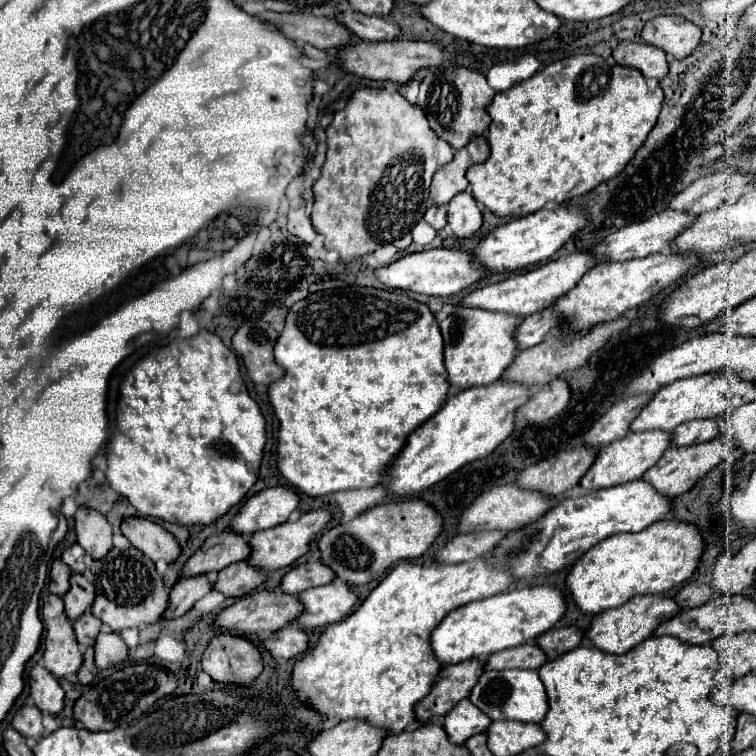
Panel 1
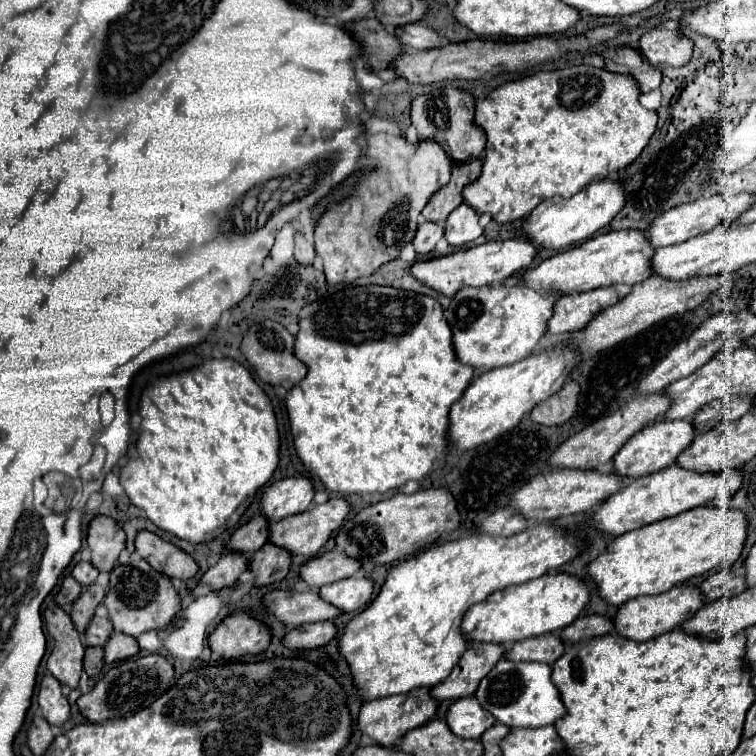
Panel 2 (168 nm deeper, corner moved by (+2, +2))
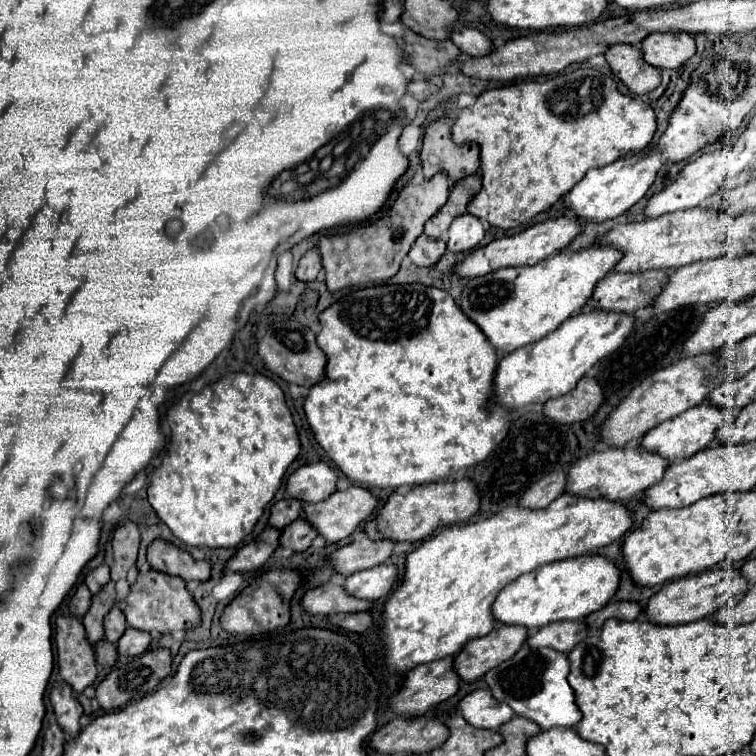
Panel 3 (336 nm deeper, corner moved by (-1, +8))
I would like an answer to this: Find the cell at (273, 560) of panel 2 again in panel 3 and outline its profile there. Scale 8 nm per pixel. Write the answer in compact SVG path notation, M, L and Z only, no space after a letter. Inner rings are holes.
M300 517L300 519L296 519L294 523L290 523L286 529L282 529L278 543L280 543L280 547L284 547L284 549L292 549L294 553L296 553L296 551L306 551L316 535L318 535L318 533L310 527L310 523L306 523L306 521Z

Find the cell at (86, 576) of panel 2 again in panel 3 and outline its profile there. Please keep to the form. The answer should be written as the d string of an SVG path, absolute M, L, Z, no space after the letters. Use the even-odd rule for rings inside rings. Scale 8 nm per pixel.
M100 565L92 571L88 571L88 575L86 575L86 585L92 593L100 591L100 587L104 587L108 581L110 581L110 569L106 565Z

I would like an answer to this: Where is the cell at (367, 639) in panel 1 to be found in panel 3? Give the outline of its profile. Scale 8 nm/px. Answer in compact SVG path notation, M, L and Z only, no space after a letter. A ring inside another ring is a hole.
M560 495L546 509L526 511L512 505L484 521L446 527L406 557L402 583L390 593L388 601L384 603L384 625L378 633L378 639L384 649L384 665L388 673L404 675L420 663L458 655L468 641L484 637L494 627L490 607L502 587L544 563L594 553L600 547L606 547L622 537L630 525L630 513L622 503L610 503L606 499L570 499L570 495Z

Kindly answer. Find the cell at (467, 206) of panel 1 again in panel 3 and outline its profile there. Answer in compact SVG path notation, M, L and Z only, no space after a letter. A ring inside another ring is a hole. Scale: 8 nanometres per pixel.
M472 213L458 215L448 229L448 249L452 253L464 253L474 249L484 237L484 225Z

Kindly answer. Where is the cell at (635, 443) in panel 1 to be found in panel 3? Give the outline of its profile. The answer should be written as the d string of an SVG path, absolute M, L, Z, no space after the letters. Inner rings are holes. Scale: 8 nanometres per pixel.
M700 403L700 405L696 405L696 407L692 407L692 409L684 411L684 413L680 413L678 417L672 417L672 419L668 419L668 421L660 423L658 427L650 429L650 431L642 437L640 445L642 445L646 451L664 457L664 459L670 461L670 463L676 463L676 461L682 461L682 459L694 455L696 451L708 447L708 445L714 441L716 429L722 427L722 423L732 423L732 421L734 421L734 415L736 415L734 411L716 409L716 407L708 405L708 403Z

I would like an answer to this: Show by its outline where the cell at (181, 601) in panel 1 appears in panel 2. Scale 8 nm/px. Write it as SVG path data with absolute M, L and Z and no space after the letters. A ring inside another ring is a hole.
M227 553L223 555L215 567L211 567L197 585L197 597L207 595L209 591L221 591L225 587L233 587L241 573L249 569L249 557L243 553Z

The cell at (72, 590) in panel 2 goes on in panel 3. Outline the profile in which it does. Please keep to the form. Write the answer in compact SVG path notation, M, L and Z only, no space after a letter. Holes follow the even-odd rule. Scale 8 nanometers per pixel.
M80 583L76 587L76 591L74 591L74 595L68 601L70 613L76 615L76 617L82 617L88 611L88 607L90 607L90 597L92 597L92 593L88 591L88 587L84 583Z

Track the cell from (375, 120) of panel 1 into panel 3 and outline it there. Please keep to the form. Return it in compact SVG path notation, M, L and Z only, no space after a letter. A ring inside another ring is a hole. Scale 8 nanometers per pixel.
M444 171L434 175L432 179L424 179L422 183L408 181L394 197L394 203L384 211L384 215L362 223L348 233L342 235L324 235L320 239L320 257L326 269L326 285L330 291L338 291L350 285L366 285L386 281L396 275L400 269L400 261L410 251L412 243L422 235L426 219L446 203L450 191L450 183Z

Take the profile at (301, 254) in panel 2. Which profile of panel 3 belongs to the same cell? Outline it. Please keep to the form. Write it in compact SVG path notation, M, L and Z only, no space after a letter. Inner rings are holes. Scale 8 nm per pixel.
M308 249L308 251L302 255L300 263L298 263L296 279L300 279L300 281L312 281L312 279L316 279L320 267L322 267L322 265L320 265L320 255L318 255L318 251L316 251L316 249Z

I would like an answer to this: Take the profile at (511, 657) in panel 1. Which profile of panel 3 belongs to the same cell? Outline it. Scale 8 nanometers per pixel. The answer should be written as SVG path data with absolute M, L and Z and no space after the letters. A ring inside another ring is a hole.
M570 621L570 623L550 623L550 627L542 627L536 633L530 633L526 643L532 649L550 647L562 653L572 651L576 643L580 643L588 633L588 627L582 621Z

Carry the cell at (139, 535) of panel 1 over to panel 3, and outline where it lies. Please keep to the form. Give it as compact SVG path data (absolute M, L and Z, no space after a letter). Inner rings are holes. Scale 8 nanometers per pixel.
M164 539L150 543L148 563L158 571L166 571L168 575L178 575L184 581L206 581L210 577L208 561L196 561L188 551L180 551L176 545L166 543Z

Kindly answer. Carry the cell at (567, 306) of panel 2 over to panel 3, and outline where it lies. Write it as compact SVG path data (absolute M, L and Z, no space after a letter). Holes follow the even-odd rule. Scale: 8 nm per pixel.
M666 271L610 273L596 287L586 309L634 313L648 307L666 283Z

